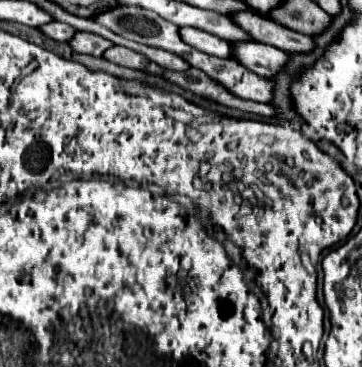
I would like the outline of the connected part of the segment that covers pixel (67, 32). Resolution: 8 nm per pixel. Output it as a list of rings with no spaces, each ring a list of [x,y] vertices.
[[[50,22],[50,24],[44,24],[42,28],[38,28],[44,36],[52,38],[52,40],[58,40],[58,42],[68,42],[72,36],[74,36],[74,28],[66,26],[66,24],[60,24],[60,22]]]

